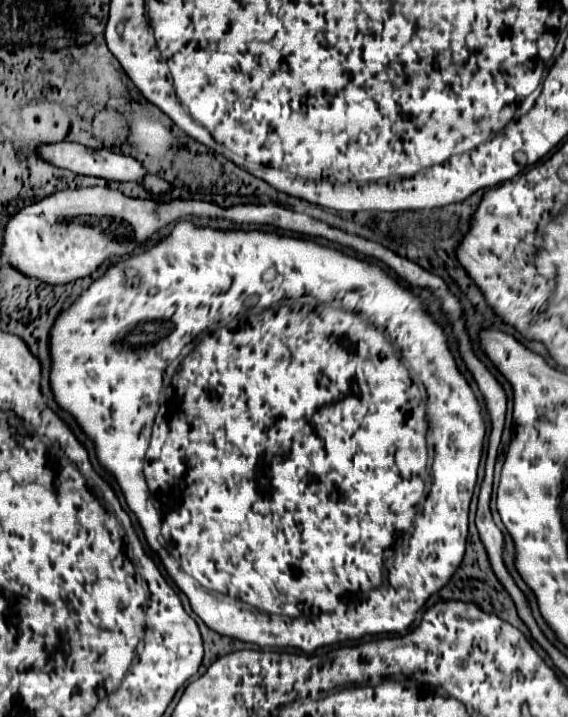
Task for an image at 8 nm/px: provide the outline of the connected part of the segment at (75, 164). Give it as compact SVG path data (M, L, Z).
M58 142L58 144L38 144L36 146L36 156L56 168L64 168L70 170L74 174L86 174L86 176L98 176L98 178L106 178L106 180L140 180L146 170L140 166L140 162L132 160L130 156L122 156L110 150L94 150L94 148L86 148L82 144L72 144L72 142Z

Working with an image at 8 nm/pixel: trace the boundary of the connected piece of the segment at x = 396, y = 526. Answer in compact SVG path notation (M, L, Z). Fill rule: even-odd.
M182 220L160 244L148 252L118 260L100 280L82 292L76 304L56 318L50 352L50 384L56 402L68 410L94 440L100 464L112 468L152 550L158 552L160 558L166 558L166 566L168 562L170 566L180 562L180 576L172 576L174 582L188 596L192 610L218 634L262 648L300 648L302 652L314 652L320 646L356 640L366 634L404 632L424 608L426 600L450 580L462 562L468 536L468 506L476 486L486 426L480 404L448 350L442 326L426 314L422 302L404 284L382 268L312 240L260 230L214 230ZM200 334L204 334L204 338L200 338L192 352L180 358L180 368L174 368L172 360L176 360L188 344L196 342ZM152 494L158 500L160 514L156 512Z

